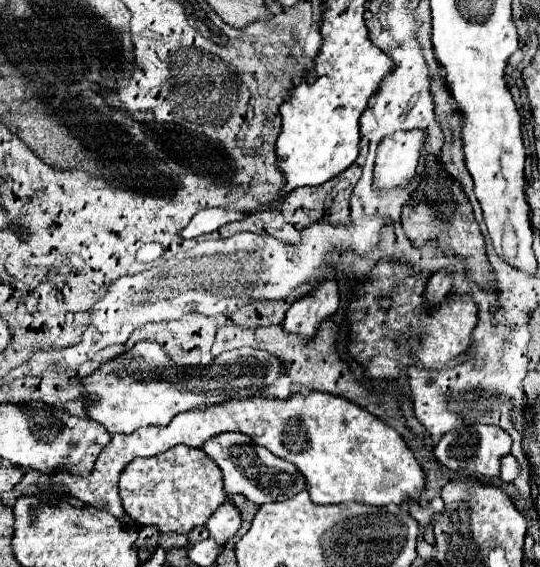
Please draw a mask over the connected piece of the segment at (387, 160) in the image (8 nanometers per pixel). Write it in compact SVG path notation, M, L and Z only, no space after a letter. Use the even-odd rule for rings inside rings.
M395 132L387 136L377 150L375 186L381 190L397 188L413 180L423 144L423 132Z

